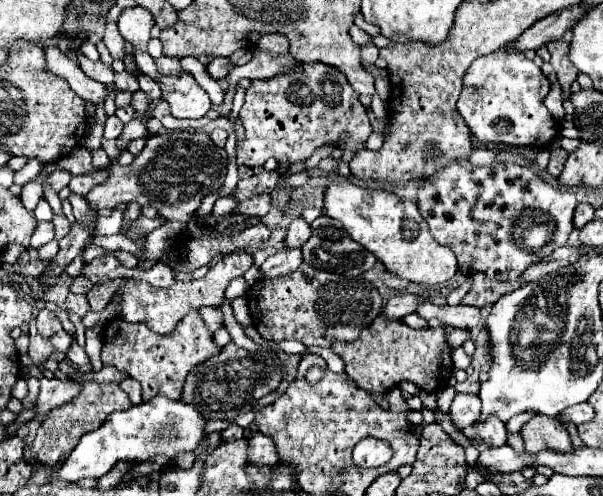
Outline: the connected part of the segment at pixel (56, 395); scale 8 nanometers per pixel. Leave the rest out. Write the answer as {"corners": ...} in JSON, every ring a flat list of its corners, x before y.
{"corners":[[40,378,40,394,34,404,36,414,48,414,52,408,58,408,60,404,66,404,74,396,80,394,80,386,76,382,64,384,60,380,48,380]]}

